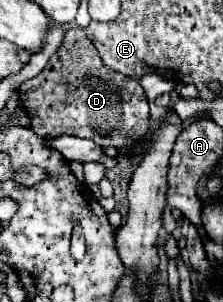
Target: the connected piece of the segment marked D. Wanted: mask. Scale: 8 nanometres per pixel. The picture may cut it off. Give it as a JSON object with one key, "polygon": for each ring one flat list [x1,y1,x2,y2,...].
{"polygon":[[79,27,67,29,63,43,57,53,51,55,47,67,37,77,21,83,19,101,31,119,31,129,43,139,67,133,91,139,101,147,113,145,125,151,135,147,129,145,131,139,147,139,151,131,149,103,141,83,131,77,119,77,119,73,107,69,95,45]]}

